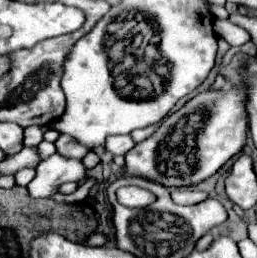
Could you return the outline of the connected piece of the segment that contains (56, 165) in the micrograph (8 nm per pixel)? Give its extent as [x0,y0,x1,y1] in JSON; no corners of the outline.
[27,153,85,199]

